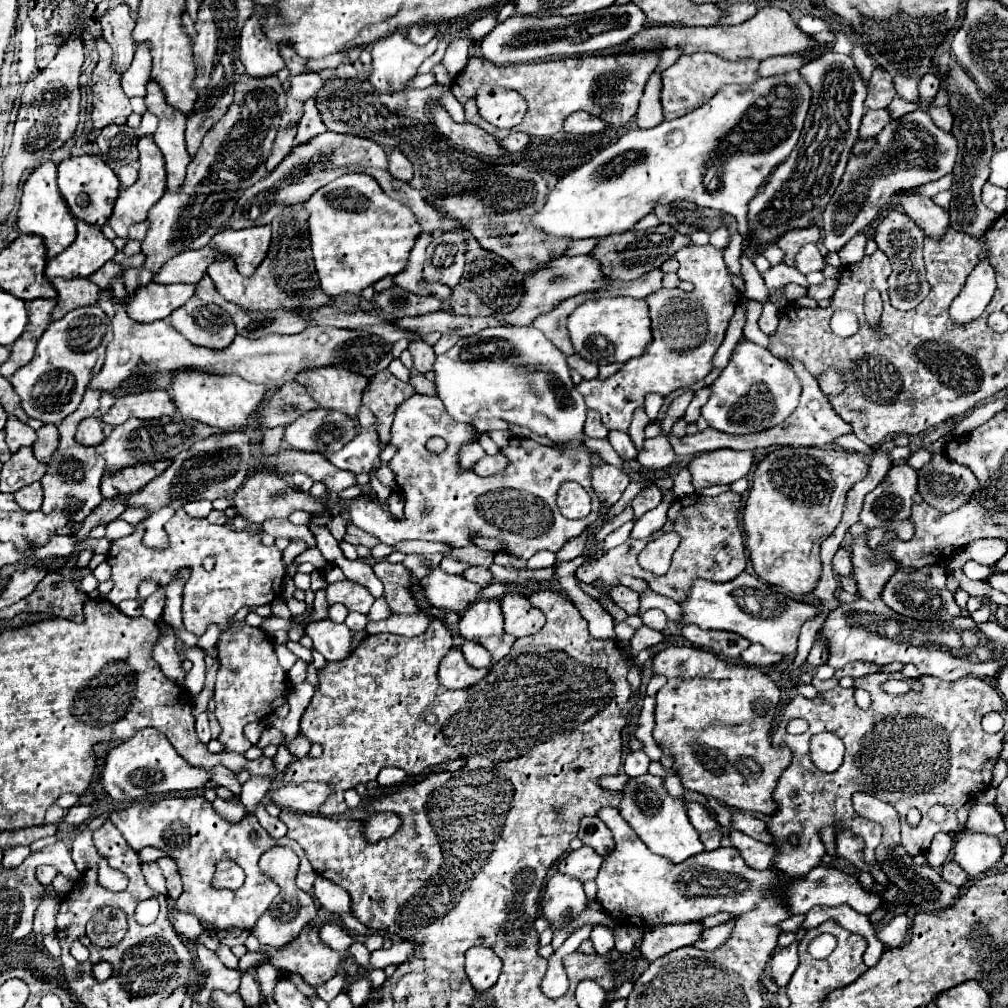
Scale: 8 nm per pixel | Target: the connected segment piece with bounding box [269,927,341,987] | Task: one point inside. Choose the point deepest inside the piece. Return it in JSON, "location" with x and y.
{"location":[306,955]}

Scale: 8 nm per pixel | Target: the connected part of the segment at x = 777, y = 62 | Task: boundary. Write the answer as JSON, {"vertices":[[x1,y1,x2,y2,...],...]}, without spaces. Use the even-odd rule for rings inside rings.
{"vertices":[[777,55,777,57,769,57,769,59,761,61,759,75,769,77,769,75,787,73,787,71,799,71,803,65,805,65,803,55]]}

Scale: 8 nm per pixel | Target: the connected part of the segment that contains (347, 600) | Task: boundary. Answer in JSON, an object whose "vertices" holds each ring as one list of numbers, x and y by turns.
{"vertices":[[345,579,327,585,327,603,343,603,349,611,367,615,375,597,359,583]]}

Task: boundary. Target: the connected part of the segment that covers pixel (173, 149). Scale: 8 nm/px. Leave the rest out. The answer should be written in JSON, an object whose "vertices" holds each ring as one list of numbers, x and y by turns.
{"vertices":[[151,79,147,85,145,105,147,111,155,113,159,119,159,127,153,139,165,157,167,187,179,189,185,179,185,169,191,161,185,149,185,115,181,111,175,111,171,105,167,105,163,89,159,87,159,83,155,83,155,79]]}

